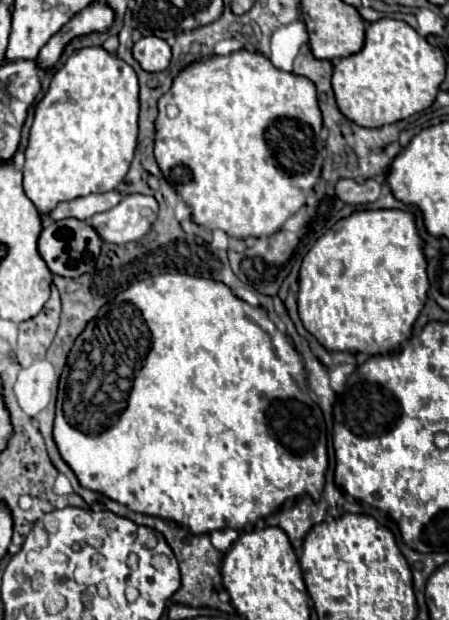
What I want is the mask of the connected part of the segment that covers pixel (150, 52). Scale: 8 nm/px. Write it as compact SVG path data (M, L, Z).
M146 36L134 44L134 58L146 72L162 72L170 64L170 46L156 36Z

